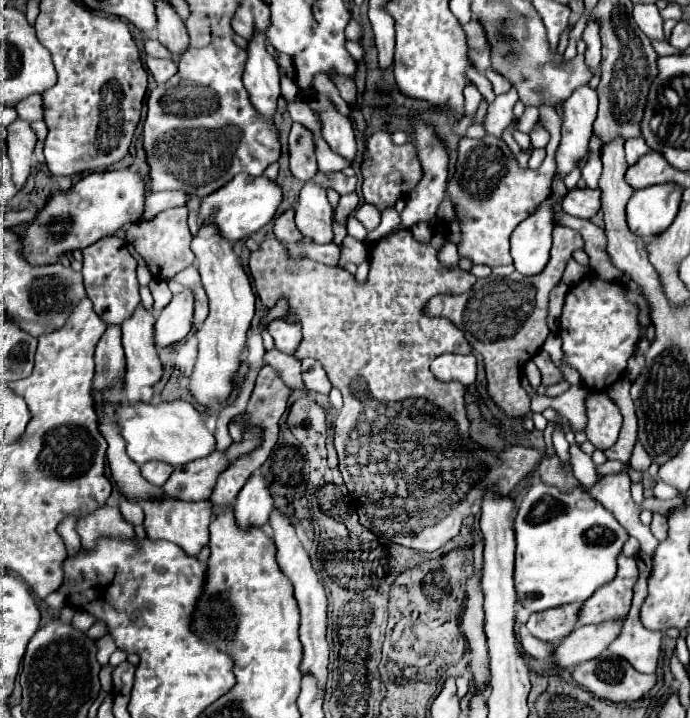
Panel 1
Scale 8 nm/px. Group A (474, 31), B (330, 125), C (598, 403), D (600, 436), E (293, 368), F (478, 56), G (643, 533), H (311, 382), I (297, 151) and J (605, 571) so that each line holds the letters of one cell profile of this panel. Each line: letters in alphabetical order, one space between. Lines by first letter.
A F
B
C D
E
G
H
I
J

